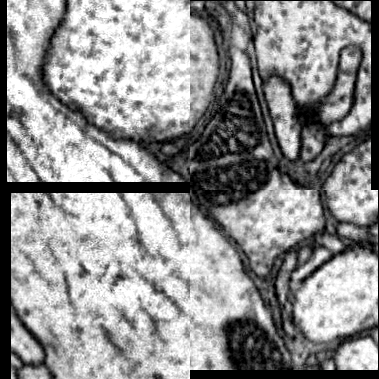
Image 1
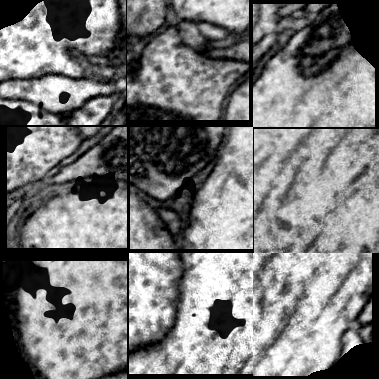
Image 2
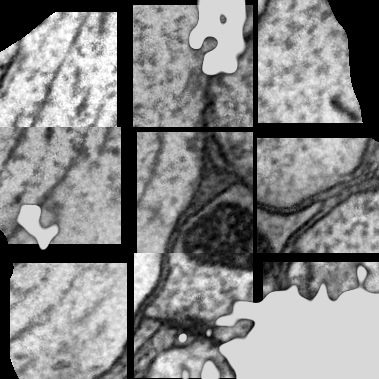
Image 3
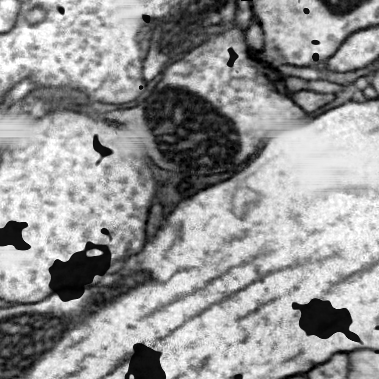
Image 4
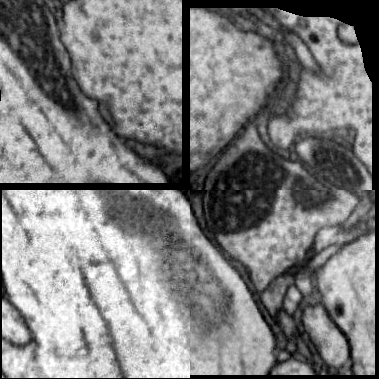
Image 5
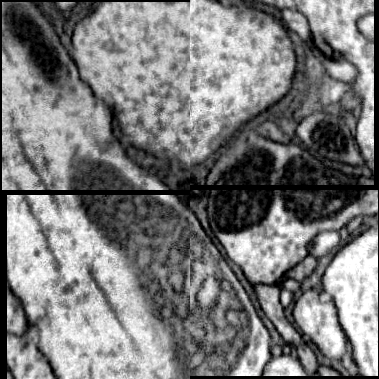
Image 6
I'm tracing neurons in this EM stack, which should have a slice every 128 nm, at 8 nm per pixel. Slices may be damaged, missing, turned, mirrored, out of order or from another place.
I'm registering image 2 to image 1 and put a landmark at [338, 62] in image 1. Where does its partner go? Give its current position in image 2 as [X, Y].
[7, 97]

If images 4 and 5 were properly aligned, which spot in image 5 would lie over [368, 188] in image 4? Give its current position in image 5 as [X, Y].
[196, 364]

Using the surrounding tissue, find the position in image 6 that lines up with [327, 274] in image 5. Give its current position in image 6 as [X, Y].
[330, 274]

